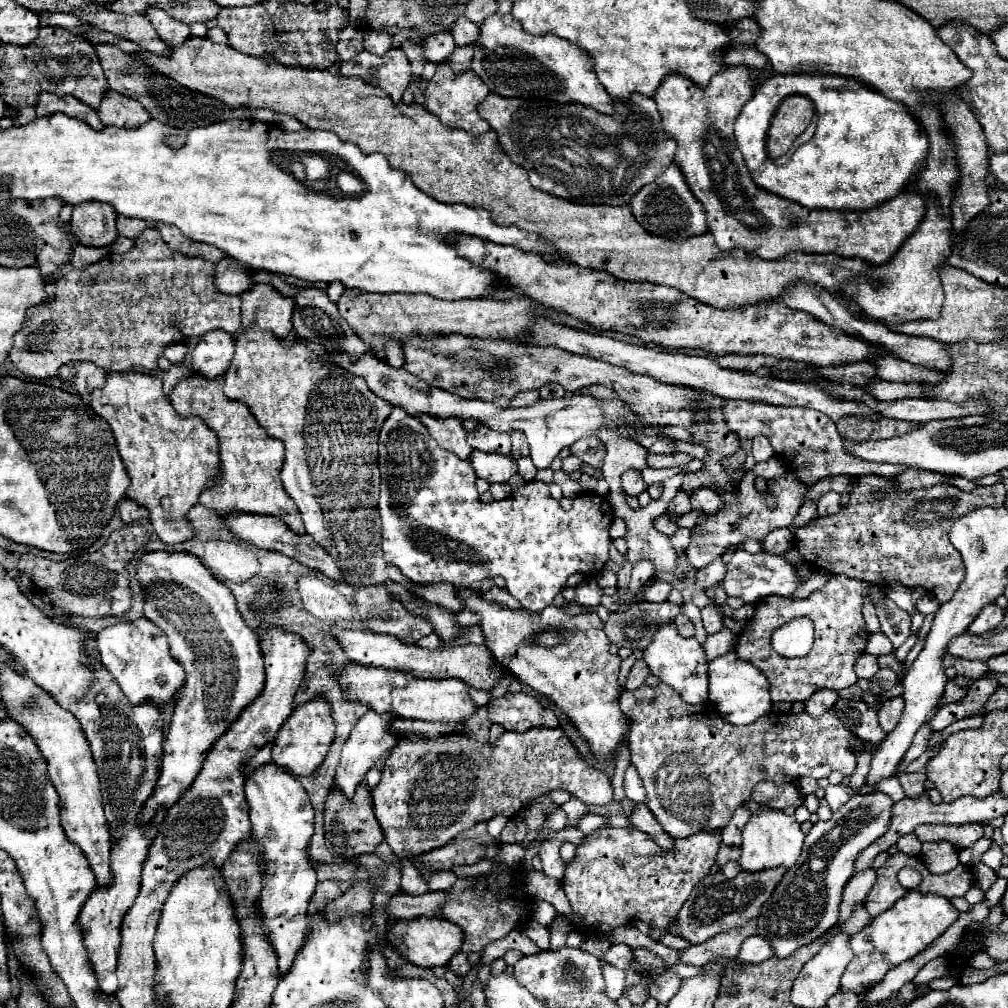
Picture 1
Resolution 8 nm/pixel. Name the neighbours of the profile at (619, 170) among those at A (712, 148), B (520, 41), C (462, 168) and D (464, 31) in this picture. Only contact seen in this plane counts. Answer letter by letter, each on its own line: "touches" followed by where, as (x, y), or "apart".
A: touches (663, 130)
B: touches (557, 102)
C: touches (547, 191)
D: apart

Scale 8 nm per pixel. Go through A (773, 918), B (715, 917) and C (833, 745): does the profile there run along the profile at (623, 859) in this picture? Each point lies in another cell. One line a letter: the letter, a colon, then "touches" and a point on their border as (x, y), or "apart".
A: apart
B: touches (689, 896)
C: touches (696, 833)

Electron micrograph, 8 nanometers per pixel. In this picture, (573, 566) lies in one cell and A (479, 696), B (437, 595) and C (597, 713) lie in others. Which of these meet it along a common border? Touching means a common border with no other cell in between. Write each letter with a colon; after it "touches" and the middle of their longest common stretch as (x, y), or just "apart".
A: apart
B: touches (436, 583)
C: touches (536, 611)

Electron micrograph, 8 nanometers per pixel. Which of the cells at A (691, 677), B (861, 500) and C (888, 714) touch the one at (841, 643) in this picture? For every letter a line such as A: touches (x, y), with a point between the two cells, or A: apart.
A: apart
B: touches (859, 579)
C: apart

